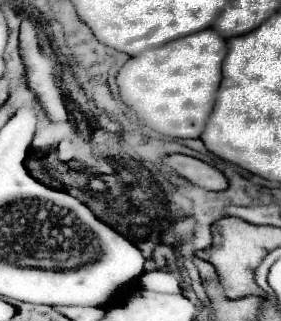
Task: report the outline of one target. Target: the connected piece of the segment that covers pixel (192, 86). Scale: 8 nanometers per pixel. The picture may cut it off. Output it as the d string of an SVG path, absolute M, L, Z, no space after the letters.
M211 29L175 39L157 49L147 49L119 69L117 85L121 101L149 129L175 137L199 137L211 113L215 91L221 81L221 63L225 57L225 41Z

